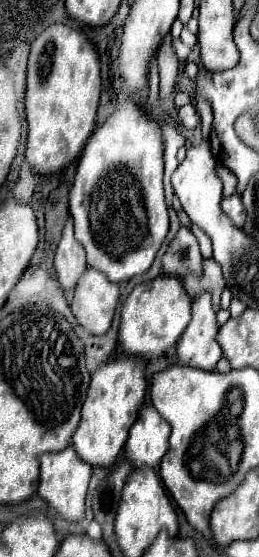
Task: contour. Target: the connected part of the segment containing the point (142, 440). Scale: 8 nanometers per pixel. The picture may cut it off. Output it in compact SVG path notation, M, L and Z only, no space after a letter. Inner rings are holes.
M143 405L125 443L127 457L135 467L159 465L161 457L167 453L169 433L167 421L151 405Z

